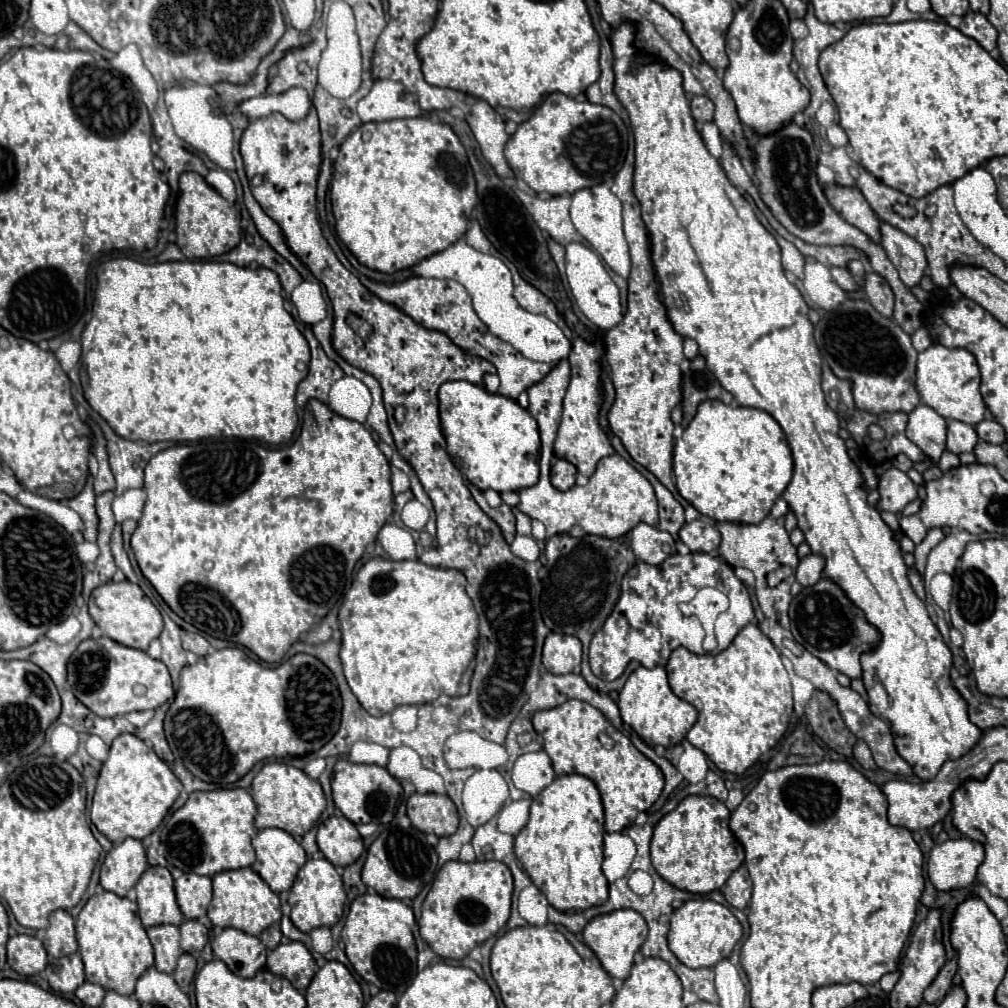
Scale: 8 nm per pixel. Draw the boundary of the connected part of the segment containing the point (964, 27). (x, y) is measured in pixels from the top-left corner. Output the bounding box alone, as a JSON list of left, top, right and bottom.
[960,12,996,50]

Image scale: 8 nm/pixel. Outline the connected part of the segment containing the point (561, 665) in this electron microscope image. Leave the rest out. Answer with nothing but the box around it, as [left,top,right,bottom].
[542,632,582,674]

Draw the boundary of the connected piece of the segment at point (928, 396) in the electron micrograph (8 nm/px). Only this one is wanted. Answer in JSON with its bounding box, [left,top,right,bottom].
[916,344,986,424]

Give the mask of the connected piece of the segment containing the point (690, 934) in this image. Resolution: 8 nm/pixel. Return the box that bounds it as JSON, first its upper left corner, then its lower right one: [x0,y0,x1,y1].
[668,898,742,968]

